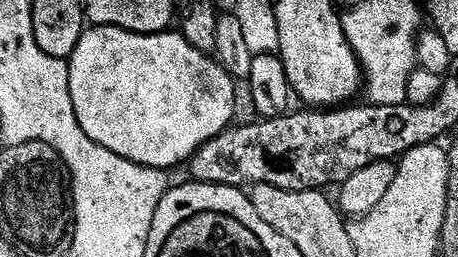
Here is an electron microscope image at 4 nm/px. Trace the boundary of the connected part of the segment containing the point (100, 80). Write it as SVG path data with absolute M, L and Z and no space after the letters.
M91 26L84 29L77 48L71 53L67 62L69 68L69 96L73 96L73 112L77 112L77 124L101 148L109 148L109 152L117 152L117 156L125 156L133 164L148 166L154 170L174 171L174 166L190 163L191 157L199 151L209 140L223 133L232 125L231 117L235 114L235 86L236 79L232 78L211 54L202 54L189 40L185 40L178 32L164 32L162 34L134 34L123 30L120 26Z

